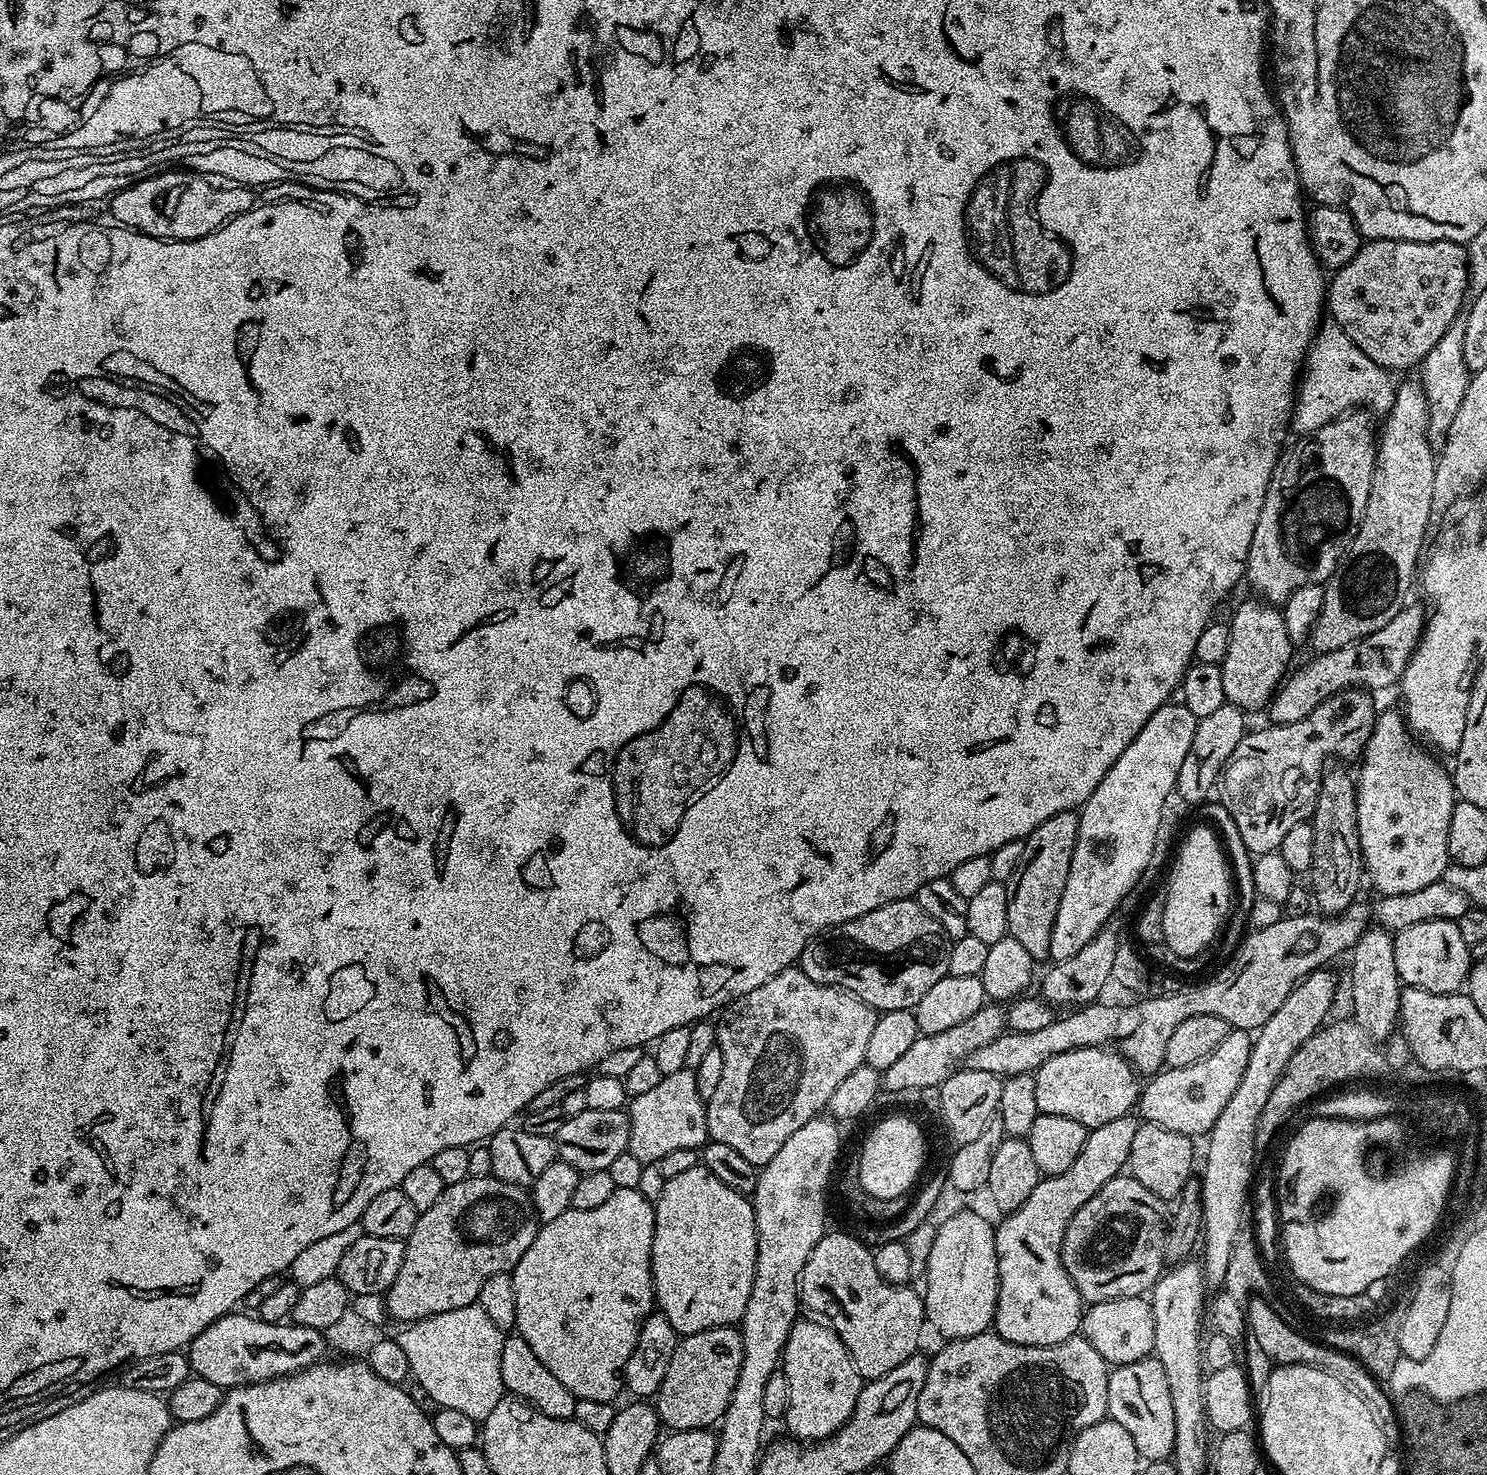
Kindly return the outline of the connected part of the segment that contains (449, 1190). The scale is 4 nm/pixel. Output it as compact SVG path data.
M493 1175L486 1178L469 1176L467 1180L447 1185L442 1198L438 1198L430 1210L417 1215L414 1230L404 1246L402 1270L398 1270L398 1278L394 1278L386 1293L387 1315L407 1326L434 1314L446 1314L446 1310L462 1310L462 1306L476 1303L486 1278L511 1272L518 1258L530 1250L537 1227L536 1208L527 1187L507 1184Z

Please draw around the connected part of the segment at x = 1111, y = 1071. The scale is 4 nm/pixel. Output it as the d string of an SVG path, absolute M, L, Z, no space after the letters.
M1079 1048L1054 1054L1034 1074L1035 1101L1039 1114L1058 1114L1074 1118L1089 1130L1129 1115L1140 1099L1138 1073L1119 1051L1107 1048Z

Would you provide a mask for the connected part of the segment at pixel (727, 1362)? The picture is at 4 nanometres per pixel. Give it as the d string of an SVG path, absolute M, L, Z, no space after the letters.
M739 1327L711 1328L698 1334L683 1337L674 1350L674 1358L670 1358L670 1366L666 1369L666 1378L662 1378L662 1386L654 1397L654 1407L660 1415L661 1425L673 1432L711 1429L719 1425L724 1418L726 1406L730 1406L730 1398L734 1394L734 1386L738 1382L738 1374L742 1370L744 1347Z

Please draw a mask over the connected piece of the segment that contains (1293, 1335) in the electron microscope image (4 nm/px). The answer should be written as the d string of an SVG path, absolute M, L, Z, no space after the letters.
M1252 1298L1246 1304L1247 1315L1247 1335L1252 1336L1254 1343L1260 1347L1260 1352L1268 1360L1273 1360L1273 1365L1281 1364L1301 1364L1302 1366L1310 1366L1311 1368L1321 1368L1324 1372L1329 1372L1334 1378L1338 1378L1338 1382L1342 1382L1342 1386L1346 1386L1354 1394L1358 1394L1366 1402L1366 1406L1374 1414L1374 1418L1378 1422L1378 1426L1384 1435L1384 1443L1389 1449L1401 1447L1400 1439L1400 1423L1396 1421L1396 1410L1392 1405L1392 1399L1383 1392L1383 1388L1379 1381L1372 1376L1371 1371L1362 1366L1362 1362L1358 1362L1350 1354L1340 1352L1336 1348L1332 1348L1326 1342L1311 1340L1308 1336L1303 1336L1296 1328L1291 1328L1286 1321L1280 1317L1281 1313L1268 1304L1267 1299Z

